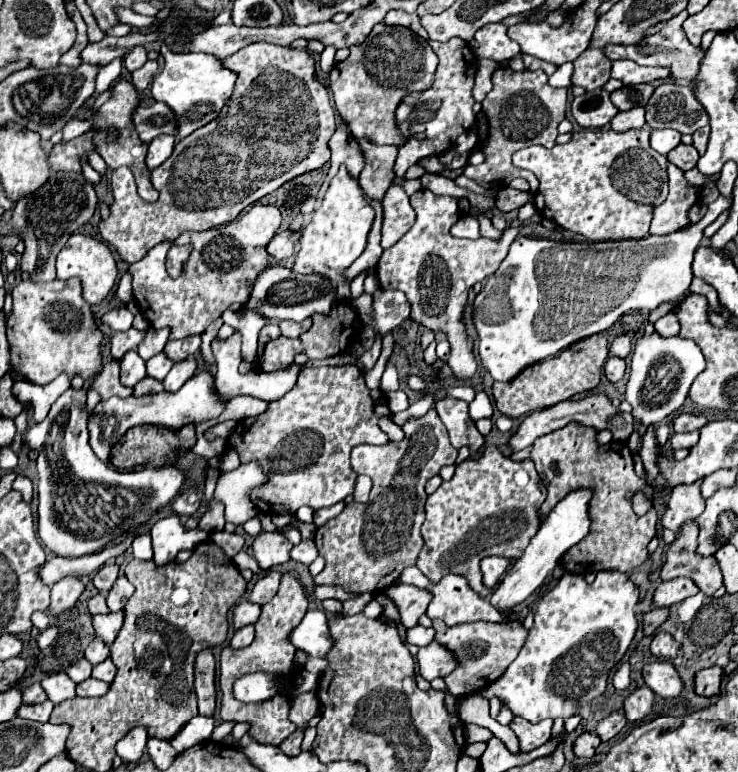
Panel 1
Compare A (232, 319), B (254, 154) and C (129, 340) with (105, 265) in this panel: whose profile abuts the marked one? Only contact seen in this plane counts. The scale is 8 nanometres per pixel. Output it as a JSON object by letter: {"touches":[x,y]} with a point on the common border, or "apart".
{"A":"apart","B":{"touches":[106,242]},"C":"apart"}

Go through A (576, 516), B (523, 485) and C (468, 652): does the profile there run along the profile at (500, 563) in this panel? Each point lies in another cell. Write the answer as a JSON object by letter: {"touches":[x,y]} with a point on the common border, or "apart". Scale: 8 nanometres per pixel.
{"A":{"touches":[502,576]},"B":{"touches":[480,567]},"C":"apart"}

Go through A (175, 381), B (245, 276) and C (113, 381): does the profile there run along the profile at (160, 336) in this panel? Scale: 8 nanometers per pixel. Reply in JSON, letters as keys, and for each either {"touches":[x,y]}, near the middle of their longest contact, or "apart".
{"A":"apart","B":{"touches":[162,328]},"C":"apart"}

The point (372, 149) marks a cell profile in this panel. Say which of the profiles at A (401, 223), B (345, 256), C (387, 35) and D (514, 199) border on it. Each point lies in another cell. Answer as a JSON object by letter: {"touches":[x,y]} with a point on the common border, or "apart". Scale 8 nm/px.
{"A":{"touches":[384,192]},"B":{"touches":[361,187]},"C":{"touches":[376,142]},"D":"apart"}

